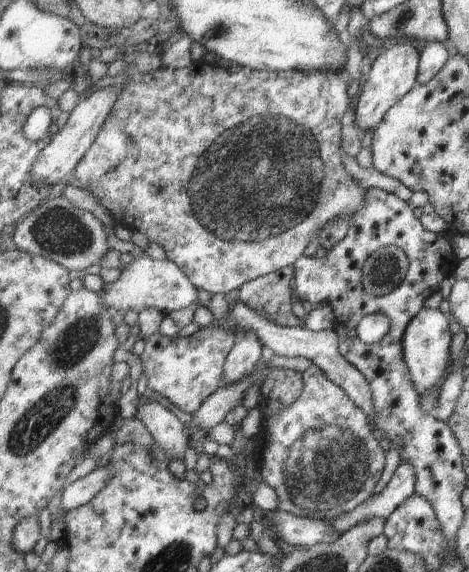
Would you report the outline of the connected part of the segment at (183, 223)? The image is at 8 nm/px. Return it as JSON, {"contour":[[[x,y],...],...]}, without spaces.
{"contour":[[[203,60],[182,69],[167,70],[161,67],[150,73],[129,75],[102,131],[68,182],[94,195],[98,203],[107,208],[108,215],[115,224],[122,224],[131,231],[140,230],[149,236],[151,242],[163,246],[167,259],[176,262],[188,274],[193,286],[212,295],[224,295],[232,290],[240,290],[244,284],[279,269],[294,266],[305,254],[311,239],[319,240],[321,230],[328,222],[349,214],[353,216],[367,204],[368,190],[363,190],[359,182],[347,172],[338,142],[341,138],[341,120],[350,102],[347,83],[339,78],[337,72],[331,70],[271,71],[253,70],[241,65],[227,70]]]}

